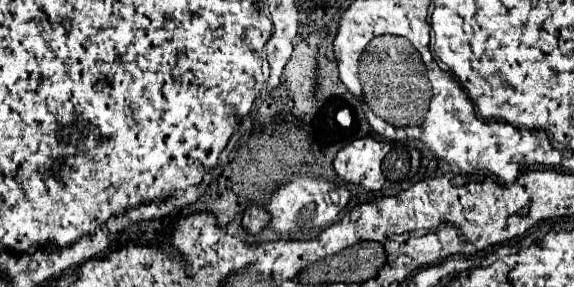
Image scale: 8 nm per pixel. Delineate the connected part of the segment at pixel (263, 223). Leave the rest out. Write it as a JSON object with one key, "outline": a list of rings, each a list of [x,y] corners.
{"outline":[[[251,205],[245,209],[245,215],[243,215],[243,229],[249,233],[249,235],[257,235],[261,229],[265,229],[269,223],[269,215],[265,213],[265,207],[261,205]]]}

